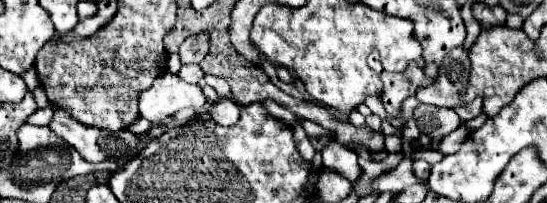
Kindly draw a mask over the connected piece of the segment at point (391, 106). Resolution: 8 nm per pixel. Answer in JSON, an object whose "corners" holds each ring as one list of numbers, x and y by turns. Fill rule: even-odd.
{"corners":[[374,50,367,58,367,63,371,69,383,80,383,106,387,110,389,116,399,116,401,110,401,102,409,96,415,96,417,88,423,84,431,84,433,80,425,78,423,80,423,72,413,74,411,68,399,74,389,74,383,70,380,61,378,60,378,52]]}

